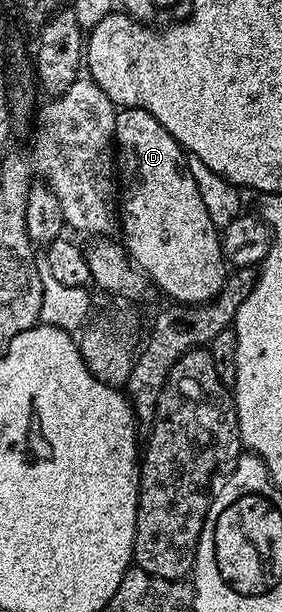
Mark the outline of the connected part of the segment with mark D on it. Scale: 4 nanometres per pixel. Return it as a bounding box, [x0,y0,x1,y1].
[115,108,228,304]

